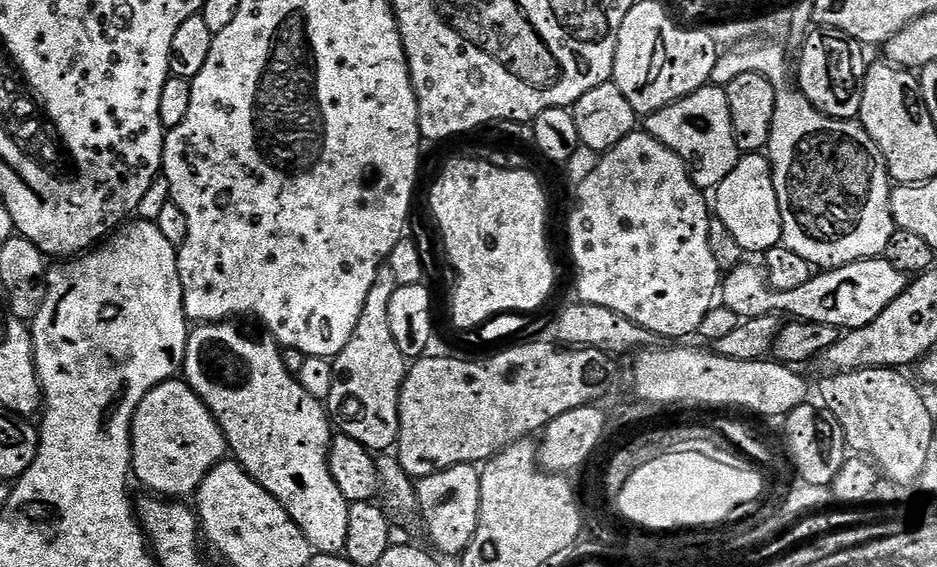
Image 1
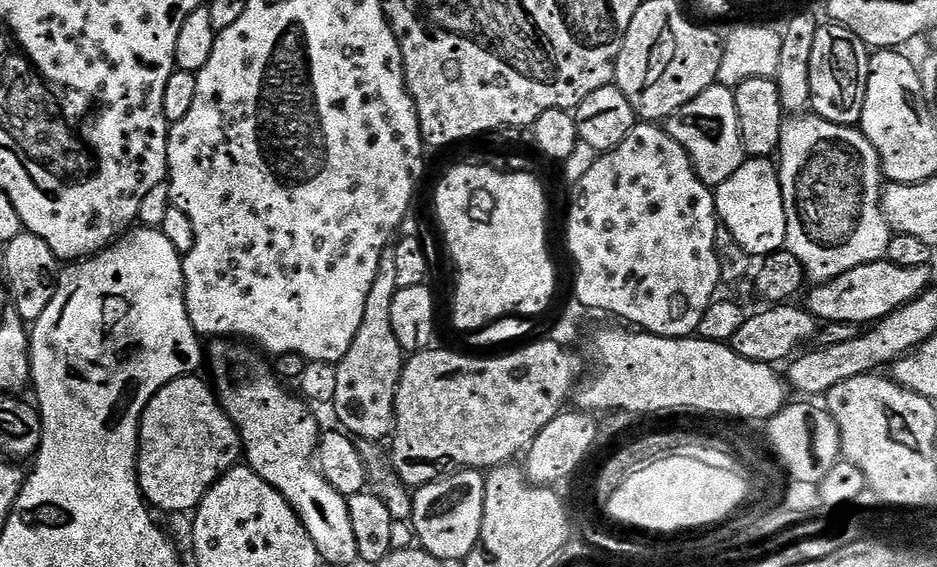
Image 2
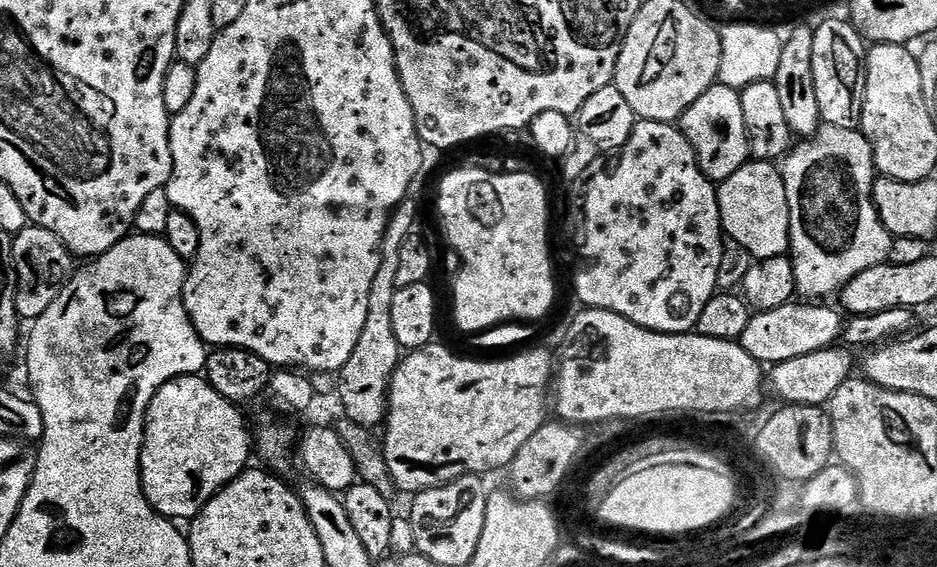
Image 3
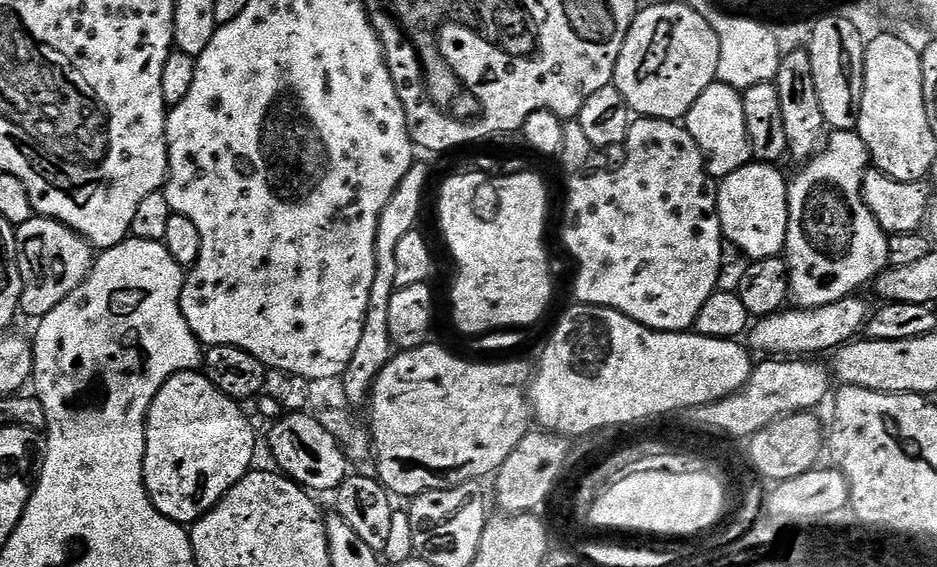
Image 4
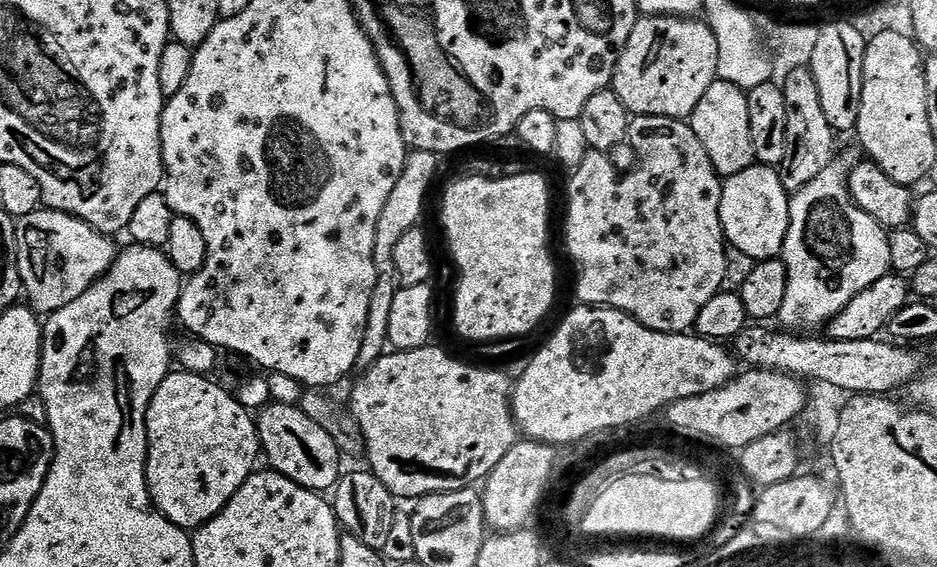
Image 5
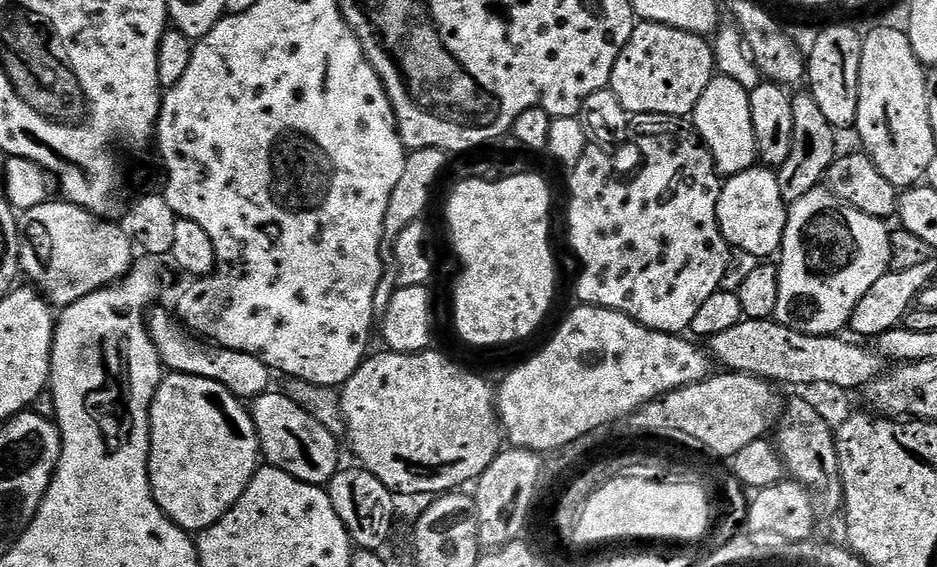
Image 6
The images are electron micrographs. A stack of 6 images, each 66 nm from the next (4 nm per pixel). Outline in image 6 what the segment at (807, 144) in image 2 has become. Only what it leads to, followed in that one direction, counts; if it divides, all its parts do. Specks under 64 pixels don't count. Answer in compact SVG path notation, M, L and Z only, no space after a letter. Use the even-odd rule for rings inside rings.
M824 186L814 188L804 197L798 198L789 207L784 241L781 242L778 253L780 277L778 278L778 306L776 307L775 320L782 326L811 336L834 336L843 333L843 328L847 329L851 325L854 306L858 306L858 302L862 302L866 290L870 290L870 286L874 286L874 282L878 282L878 278L882 278L882 274L886 274L890 270L890 228L887 228L888 226L885 221L874 218L870 214L862 214L862 210L854 210L854 206L844 204Z

